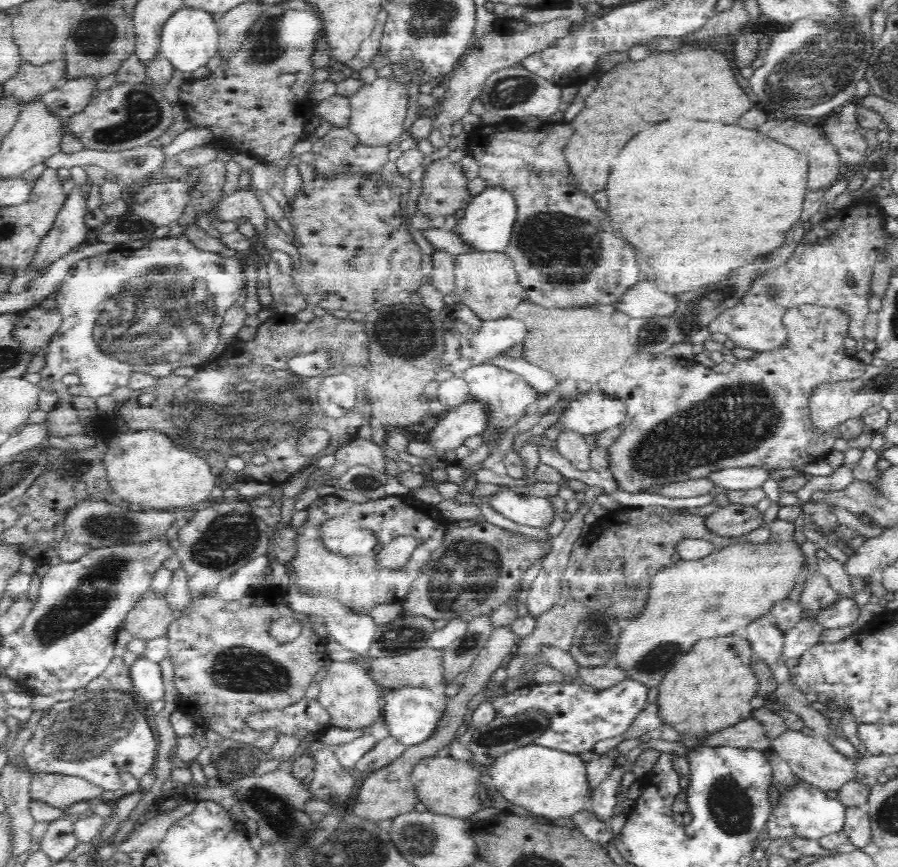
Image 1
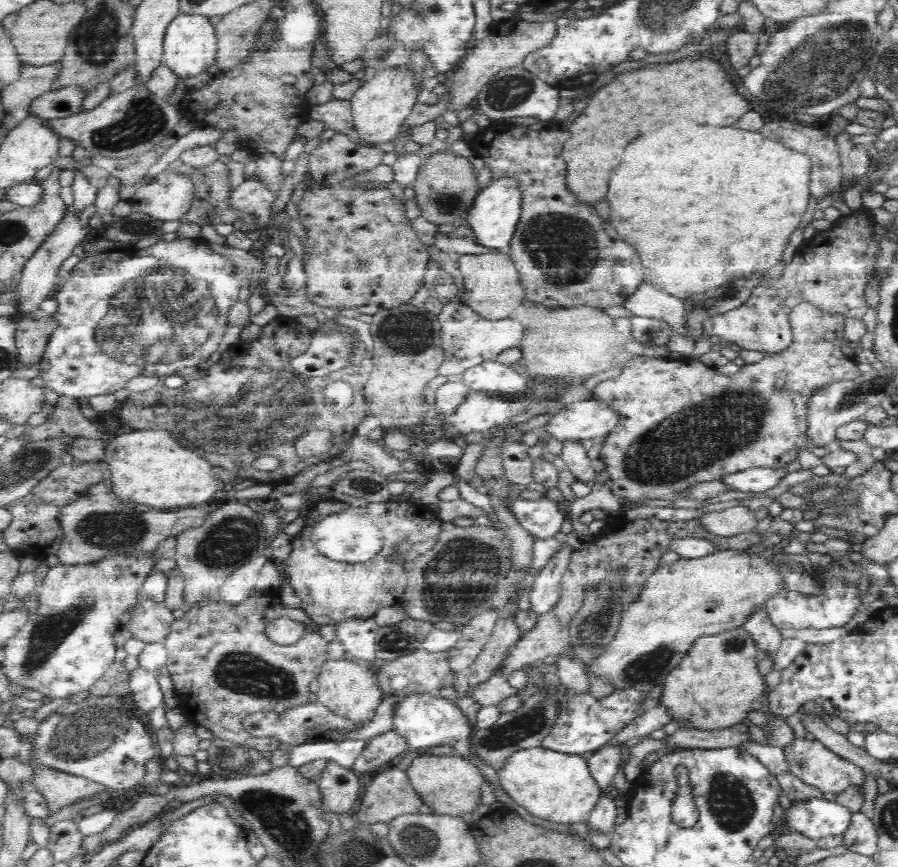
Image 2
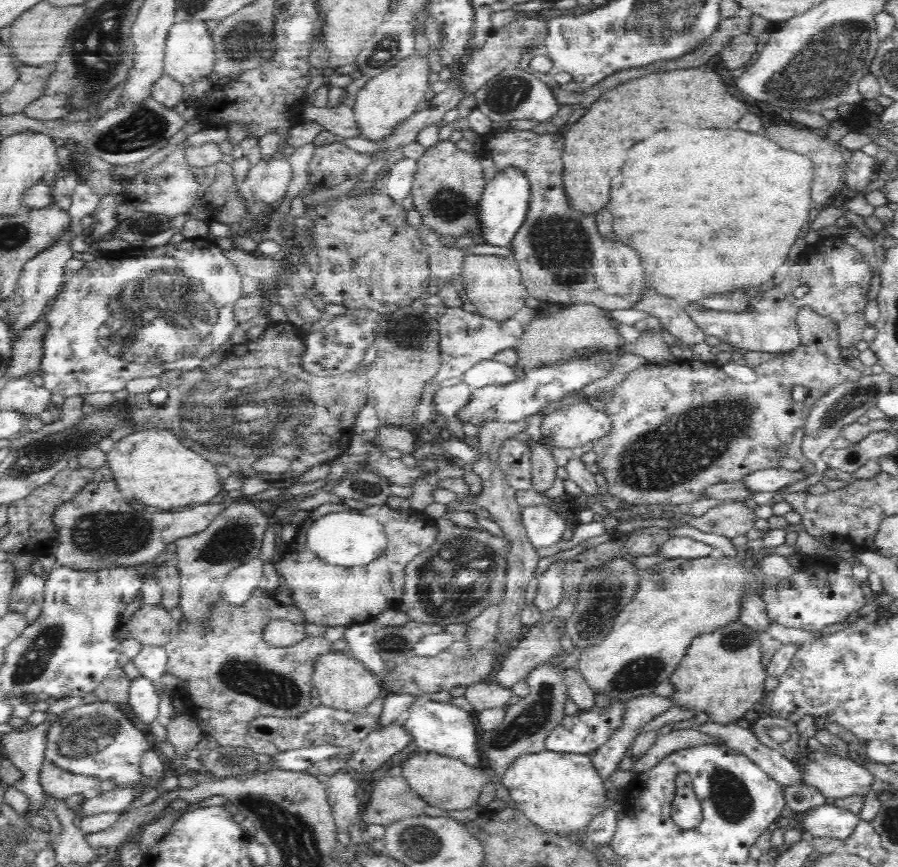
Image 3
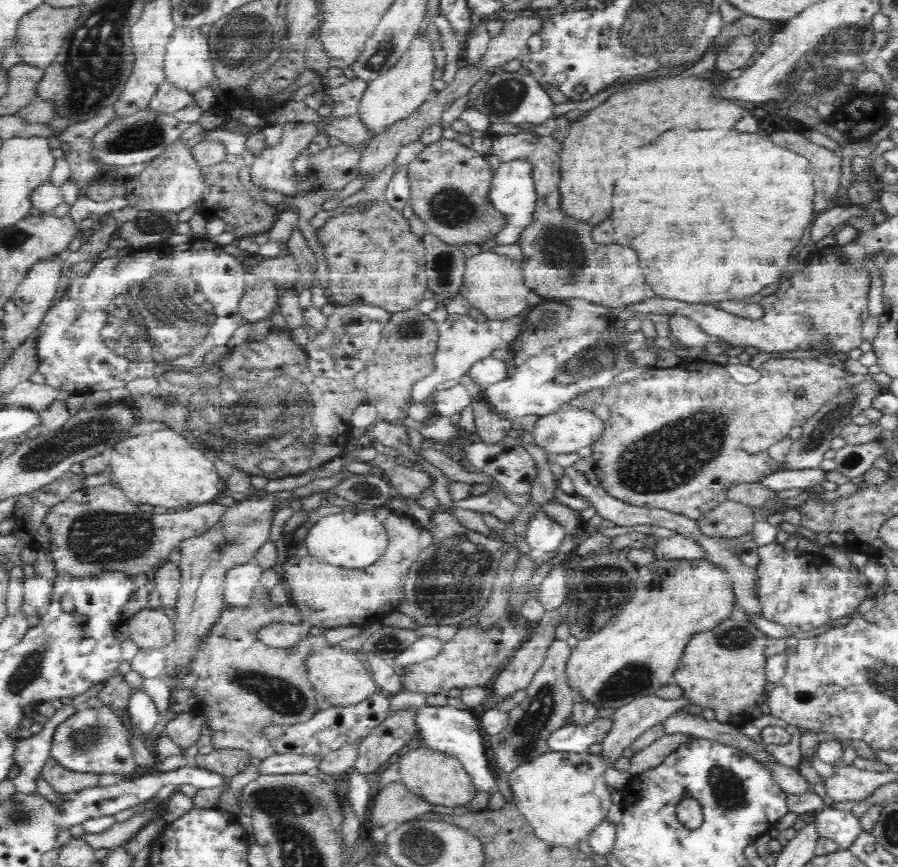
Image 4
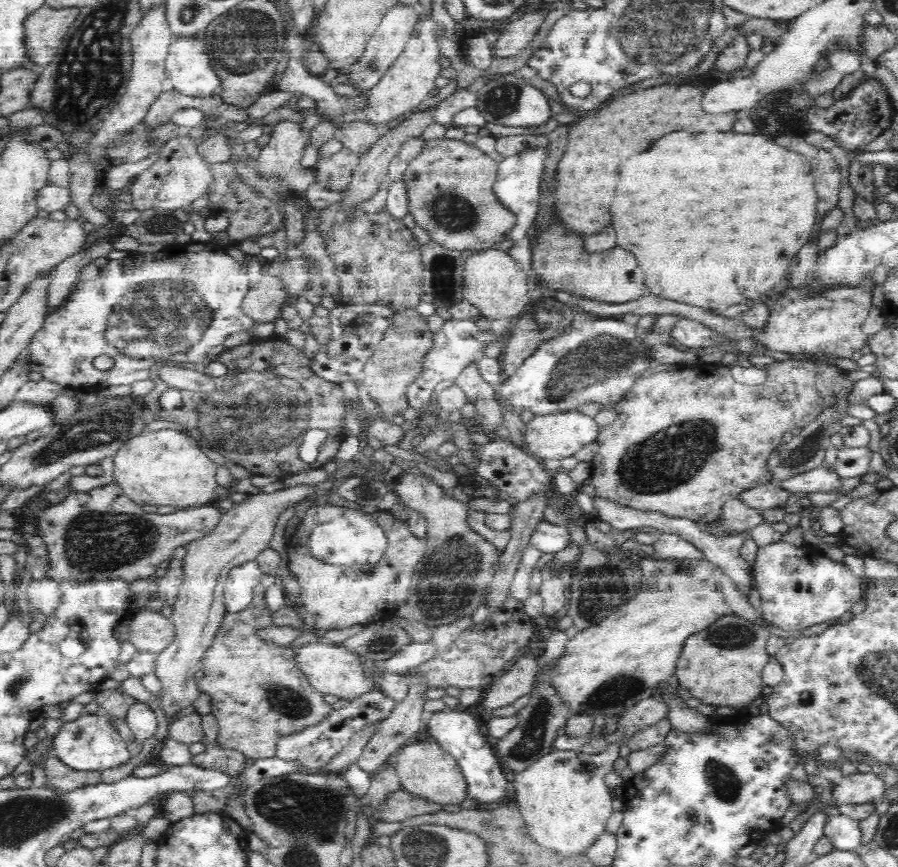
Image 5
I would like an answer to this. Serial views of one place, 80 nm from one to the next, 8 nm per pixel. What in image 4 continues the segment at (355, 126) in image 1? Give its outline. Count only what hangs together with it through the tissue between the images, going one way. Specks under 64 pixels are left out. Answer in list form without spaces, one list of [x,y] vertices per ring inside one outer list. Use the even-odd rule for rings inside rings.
[[[429,37],[414,39],[408,52],[403,54],[395,65],[367,84],[359,102],[357,116],[360,124],[372,136],[384,134],[392,125],[408,118],[432,92],[435,64],[431,43]]]

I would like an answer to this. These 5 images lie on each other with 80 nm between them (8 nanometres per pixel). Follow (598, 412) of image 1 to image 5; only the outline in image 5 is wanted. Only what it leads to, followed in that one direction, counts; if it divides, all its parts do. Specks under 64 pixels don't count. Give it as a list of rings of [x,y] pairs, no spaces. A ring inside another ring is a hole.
[[[570,408],[570,410],[560,410],[549,415],[535,415],[526,425],[525,442],[531,449],[533,456],[544,459],[563,459],[573,456],[582,447],[594,442],[599,437],[601,429],[594,418]]]

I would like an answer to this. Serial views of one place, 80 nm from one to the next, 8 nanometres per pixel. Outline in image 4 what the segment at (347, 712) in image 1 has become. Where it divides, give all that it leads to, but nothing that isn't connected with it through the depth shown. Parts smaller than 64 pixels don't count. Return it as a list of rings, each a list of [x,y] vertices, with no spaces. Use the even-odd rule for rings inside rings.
[[[330,646],[307,658],[307,667],[308,677],[315,693],[324,695],[326,702],[334,707],[358,706],[368,698],[372,698],[372,695],[382,692],[358,652]]]

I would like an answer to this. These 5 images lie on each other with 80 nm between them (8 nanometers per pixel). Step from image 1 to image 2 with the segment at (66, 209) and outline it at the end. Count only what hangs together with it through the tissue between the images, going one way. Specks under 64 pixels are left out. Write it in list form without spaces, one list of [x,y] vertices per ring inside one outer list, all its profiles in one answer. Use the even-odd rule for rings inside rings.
[[[76,205],[70,206],[65,211],[63,218],[58,222],[56,229],[44,240],[44,243],[36,250],[29,262],[26,262],[26,268],[22,274],[19,285],[19,297],[21,307],[18,310],[18,316],[22,316],[26,312],[39,311],[39,304],[46,299],[48,292],[52,290],[52,284],[55,282],[55,275],[60,264],[72,255],[72,250],[80,244],[85,244],[86,226],[80,220],[80,209],[76,209]]]

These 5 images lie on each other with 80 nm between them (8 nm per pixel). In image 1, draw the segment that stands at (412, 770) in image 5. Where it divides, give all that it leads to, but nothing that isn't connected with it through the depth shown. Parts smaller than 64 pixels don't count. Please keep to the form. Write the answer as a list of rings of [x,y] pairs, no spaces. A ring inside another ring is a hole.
[[[439,755],[419,762],[411,775],[416,798],[424,804],[428,812],[469,821],[469,818],[482,810],[480,790],[478,790],[481,774],[467,762]]]

